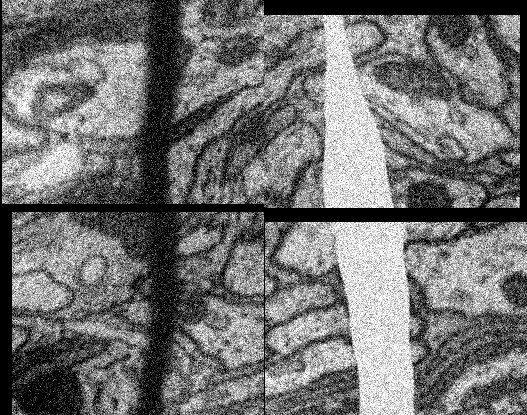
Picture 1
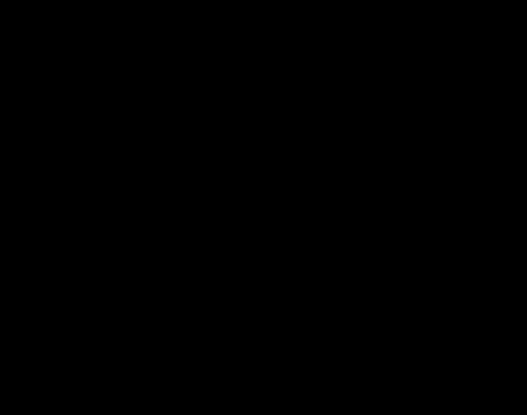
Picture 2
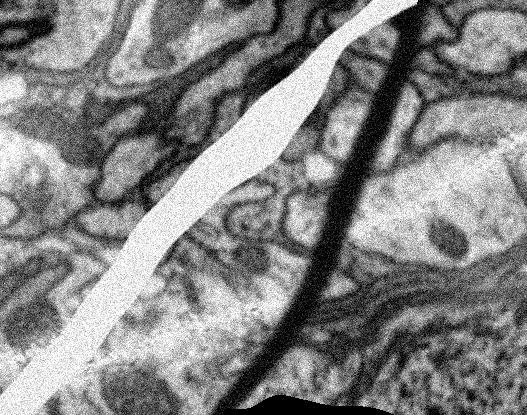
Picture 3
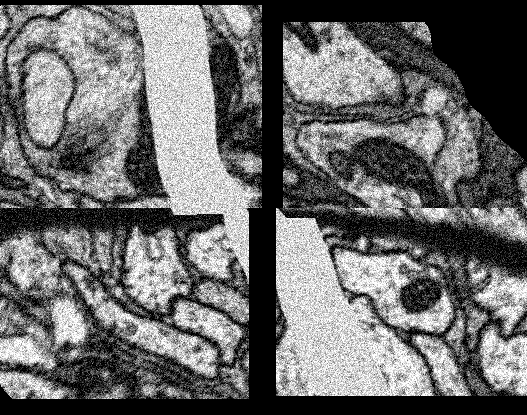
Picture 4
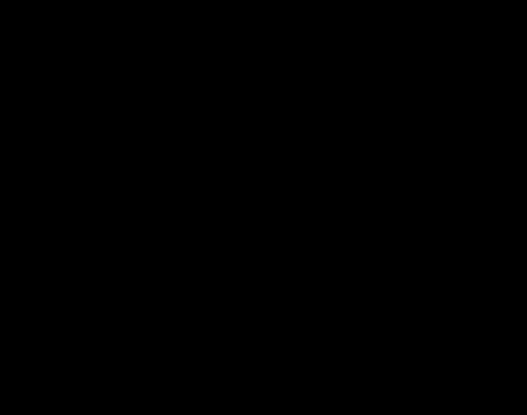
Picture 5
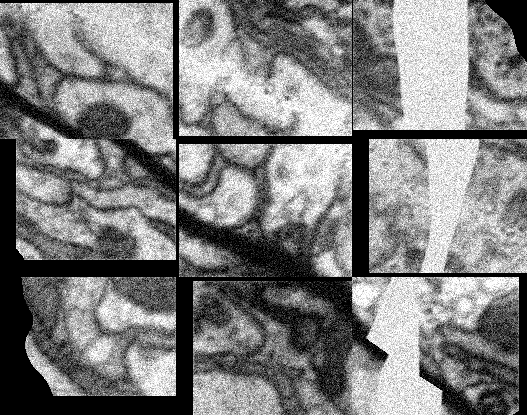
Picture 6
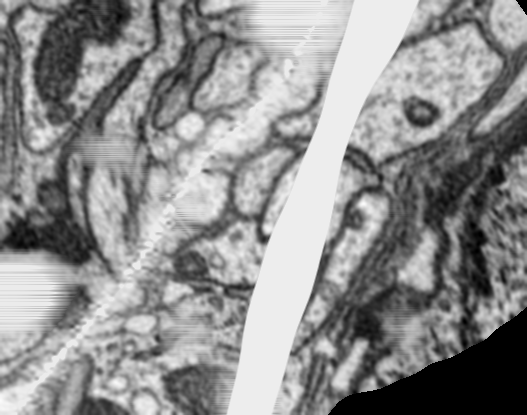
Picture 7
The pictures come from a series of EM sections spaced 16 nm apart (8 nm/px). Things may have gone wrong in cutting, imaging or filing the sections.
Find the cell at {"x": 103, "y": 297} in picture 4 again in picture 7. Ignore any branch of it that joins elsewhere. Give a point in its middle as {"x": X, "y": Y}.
{"x": 353, "y": 246}

